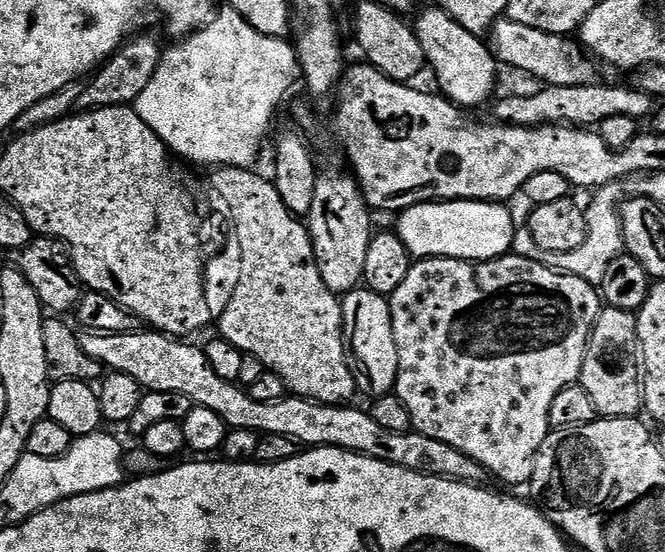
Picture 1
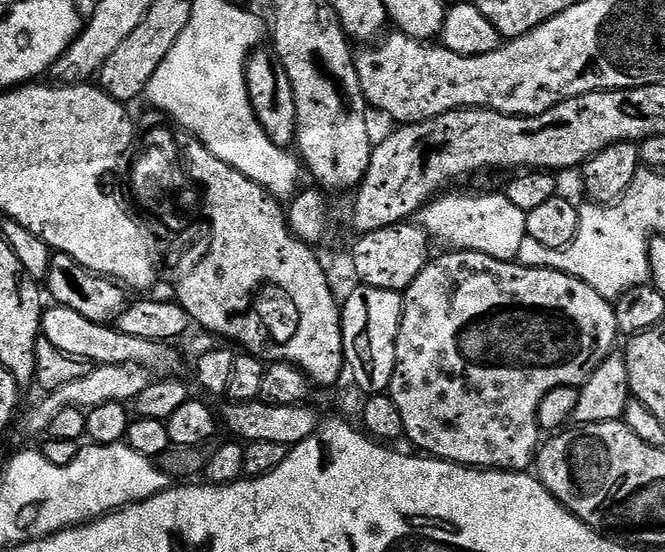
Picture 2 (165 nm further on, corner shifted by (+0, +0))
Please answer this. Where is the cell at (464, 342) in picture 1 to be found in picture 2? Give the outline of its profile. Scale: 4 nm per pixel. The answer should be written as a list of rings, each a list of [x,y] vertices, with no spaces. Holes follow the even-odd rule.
[[[448,250],[445,256],[429,259],[428,265],[422,270],[422,274],[418,274],[418,278],[414,278],[411,286],[402,294],[404,297],[404,309],[402,310],[402,322],[398,330],[398,342],[396,343],[396,365],[394,366],[394,374],[392,381],[388,387],[387,395],[391,396],[394,406],[398,406],[398,414],[402,414],[402,426],[407,443],[412,443],[413,449],[419,450],[421,453],[427,454],[429,457],[437,460],[449,460],[451,464],[463,464],[466,468],[479,468],[481,470],[499,470],[501,472],[522,472],[527,473],[533,467],[537,451],[542,443],[542,433],[538,426],[538,402],[542,402],[542,398],[546,398],[546,394],[550,394],[550,390],[554,390],[558,386],[570,386],[571,388],[583,386],[594,374],[594,370],[605,360],[606,357],[613,355],[616,344],[616,336],[618,337],[618,329],[616,326],[616,310],[613,301],[602,298],[602,294],[598,294],[598,290],[594,290],[590,286],[586,286],[586,282],[582,282],[578,278],[568,276],[565,272],[555,272],[549,268],[527,268],[518,262],[499,261],[498,258],[488,257],[484,253]]]

